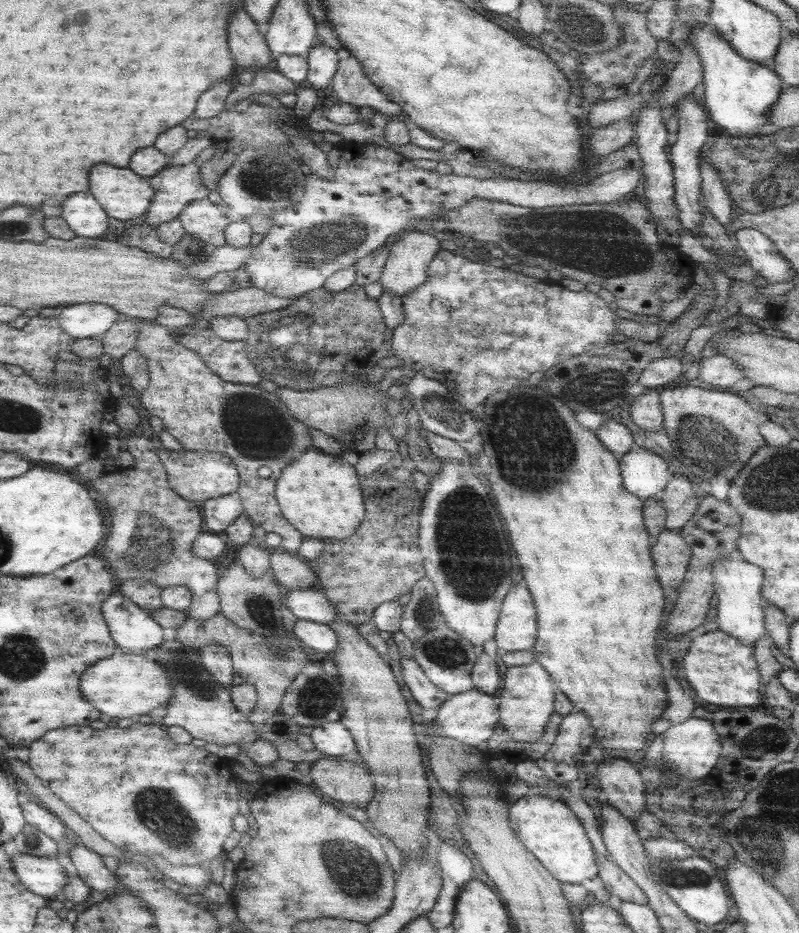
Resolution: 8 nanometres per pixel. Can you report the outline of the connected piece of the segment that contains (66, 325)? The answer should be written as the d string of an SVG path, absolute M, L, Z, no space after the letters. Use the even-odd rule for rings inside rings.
M75 304L63 308L57 320L61 330L77 340L101 338L119 320L119 312L105 304Z

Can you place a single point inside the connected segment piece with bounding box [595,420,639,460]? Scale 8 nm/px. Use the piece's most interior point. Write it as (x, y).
(615, 438)

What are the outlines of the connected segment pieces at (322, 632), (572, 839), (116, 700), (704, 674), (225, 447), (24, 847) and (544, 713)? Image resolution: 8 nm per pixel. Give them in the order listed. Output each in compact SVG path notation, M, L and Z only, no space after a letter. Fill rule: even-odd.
M297 620L293 626L293 634L303 642L309 652L331 654L337 648L337 634L327 624Z
M531 794L519 798L513 806L509 804L507 808L507 822L511 824L517 840L547 868L547 872L551 872L551 876L555 876L555 880L561 882L561 892L569 900L569 904L573 908L579 908L581 904L593 900L593 896L581 886L581 882L587 878L591 880L599 874L597 862L591 848L591 840L587 838L585 828L575 816L575 812L571 812L571 808L567 808L563 800Z
M115 650L115 654L105 660L99 660L83 672L79 680L79 690L83 698L101 714L111 716L113 720L137 720L139 716L149 714L155 708L165 708L171 698L173 684L167 670L155 658L143 658L143 654L125 654Z
M703 632L701 636L691 640L683 656L683 674L691 690L695 690L697 698L705 704L713 706L751 706L759 698L759 674L753 658L753 650L745 648L733 636L725 632Z
M157 324L143 326L137 336L137 348L139 348L139 354L143 354L147 360L147 374L149 374L149 384L141 392L137 406L145 408L149 416L157 416L163 422L165 432L169 432L183 446L183 450L187 450L187 452L217 452L217 454L227 456L239 474L237 496L243 506L243 516L255 528L259 526L265 534L277 534L281 538L279 548L285 554L295 556L295 552L299 550L299 546L303 542L303 536L299 532L295 532L283 520L279 506L275 502L275 480L279 478L281 470L287 468L287 464L291 464L293 460L299 460L301 454L305 454L313 448L311 436L309 436L311 428L301 424L299 420L295 420L275 392L265 392L259 386L233 384L233 382L221 380L217 374L213 374L207 368L207 364L203 362L203 358L197 352L185 348L179 342L177 334L171 334L163 326L157 326ZM259 468L269 468L271 470L269 478L259 478L257 476Z
M25 824L23 830L21 830L15 838L7 840L7 842L3 844L3 848L5 848L5 852L7 852L11 858L15 858L15 856L19 856L19 854L39 856L39 858L53 858L53 856L57 856L57 842L53 842L51 838L39 834L39 832L37 832L33 826L29 826L29 824Z
M529 662L527 666L513 666L507 668L503 674L503 684L499 688L499 724L503 730L519 742L535 742L541 738L543 726L549 722L549 718L555 714L555 688L551 684L551 676L539 666L539 662Z

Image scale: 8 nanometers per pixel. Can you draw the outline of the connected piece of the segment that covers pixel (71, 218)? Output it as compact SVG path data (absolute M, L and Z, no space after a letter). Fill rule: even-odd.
M89 192L67 196L61 204L61 218L77 238L97 240L107 232L109 226L107 212L97 204L95 198L91 198Z

